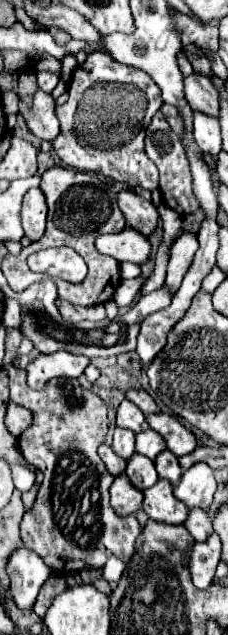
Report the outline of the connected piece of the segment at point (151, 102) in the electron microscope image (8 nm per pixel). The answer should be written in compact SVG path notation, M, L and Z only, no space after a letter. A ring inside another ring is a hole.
M89 54L85 64L77 66L71 74L69 100L55 108L55 114L61 122L61 132L51 142L53 150L65 166L101 172L113 180L129 184L131 188L145 188L151 192L159 186L159 170L147 158L143 140L145 130L161 104L161 90L153 78L149 78L149 74L131 66L123 66L107 54ZM101 84L109 84L105 98L83 98L91 88Z

